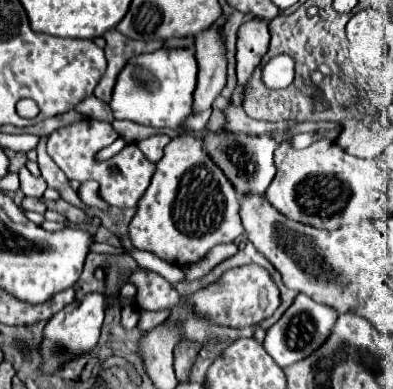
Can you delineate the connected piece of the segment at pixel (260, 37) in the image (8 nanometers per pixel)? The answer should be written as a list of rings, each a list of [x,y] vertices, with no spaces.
[[[251,19],[239,27],[237,37],[237,79],[239,87],[231,101],[235,105],[243,103],[245,97],[245,81],[251,77],[253,69],[261,63],[261,57],[267,53],[269,47],[269,21],[265,19]]]

